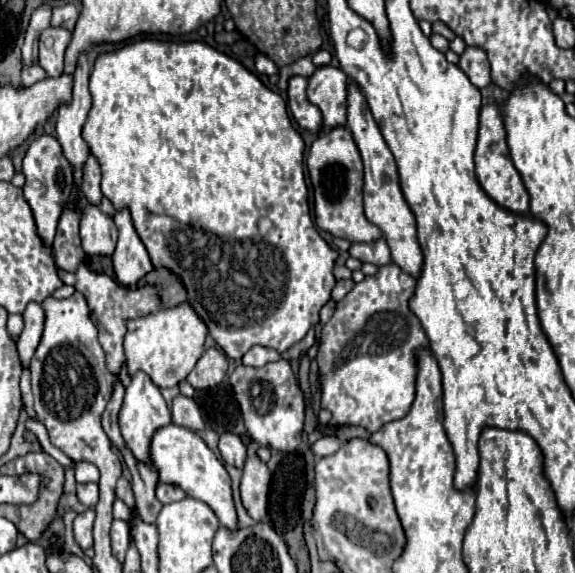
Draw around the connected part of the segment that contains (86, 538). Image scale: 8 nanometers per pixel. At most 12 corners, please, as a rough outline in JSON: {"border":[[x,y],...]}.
{"border":[[94,509],[74,519],[74,539],[82,549],[92,547]]}

